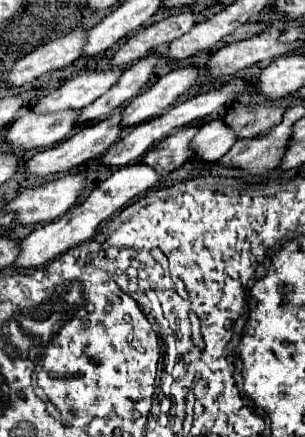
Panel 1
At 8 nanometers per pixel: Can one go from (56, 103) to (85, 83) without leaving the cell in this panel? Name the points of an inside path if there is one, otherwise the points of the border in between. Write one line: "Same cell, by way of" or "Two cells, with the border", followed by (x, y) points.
Same cell, by way of (57, 103), (71, 87)

